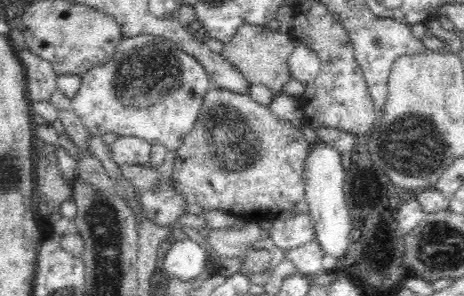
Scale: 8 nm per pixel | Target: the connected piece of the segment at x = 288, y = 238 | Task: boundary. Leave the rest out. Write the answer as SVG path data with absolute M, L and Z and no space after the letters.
M308 212L296 214L293 218L285 220L277 216L268 219L268 222L271 227L270 236L283 254L310 243L316 237L314 221Z

